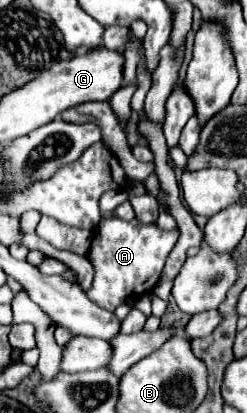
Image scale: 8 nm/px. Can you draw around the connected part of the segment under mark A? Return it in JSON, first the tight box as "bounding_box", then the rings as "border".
{"bounding_box":[87,190,179,312],"border":[[[109,190],[101,196],[101,222],[99,228],[93,232],[93,242],[87,252],[87,260],[95,268],[93,286],[87,290],[89,300],[99,304],[101,308],[115,312],[117,306],[125,304],[129,296],[135,292],[153,290],[157,280],[161,278],[165,260],[173,250],[179,230],[161,230],[157,224],[143,224],[139,220],[125,222],[115,214],[115,208],[123,202],[125,192]]]}

